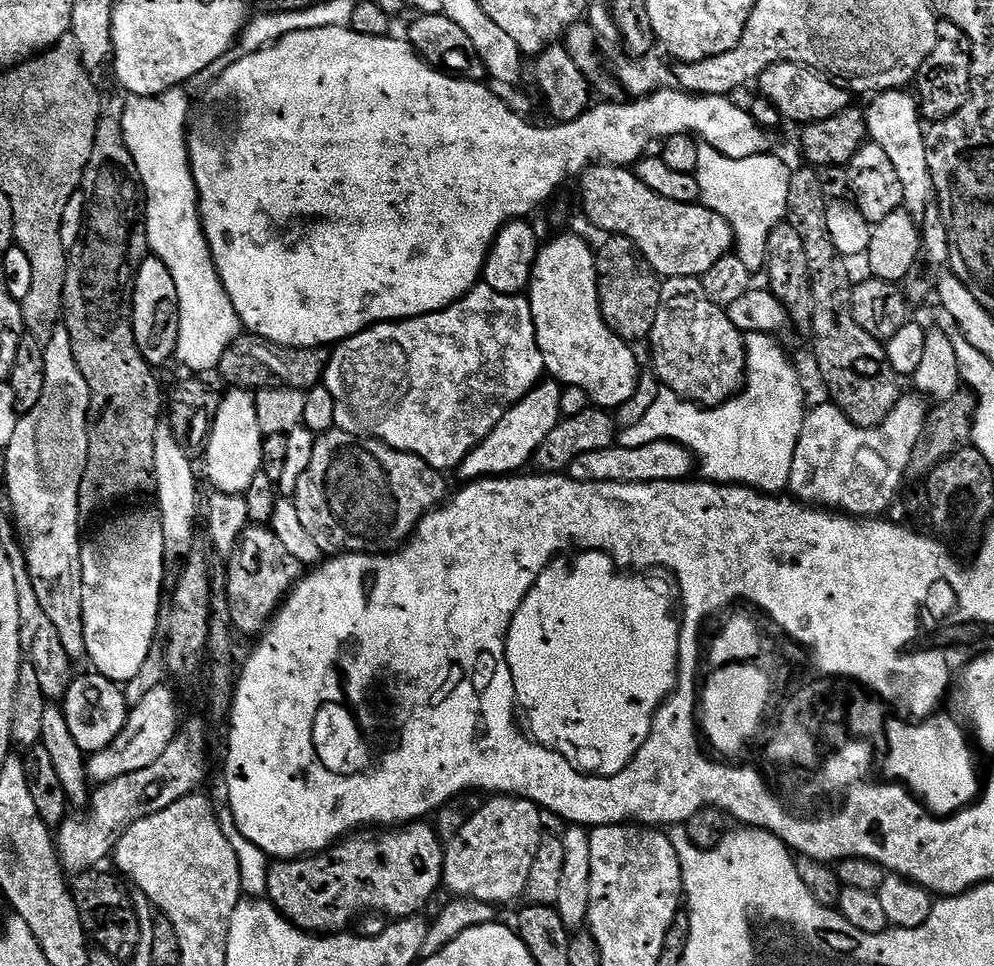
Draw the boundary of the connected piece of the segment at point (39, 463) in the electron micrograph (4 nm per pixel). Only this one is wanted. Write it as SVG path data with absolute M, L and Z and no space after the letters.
M60 326L53 334L53 340L50 341L44 350L46 358L46 386L42 390L42 399L38 401L38 406L34 406L34 410L23 413L17 422L17 430L14 438L11 439L8 447L4 448L6 456L6 474L8 475L6 492L8 492L8 500L12 503L12 508L16 511L15 523L24 527L24 532L28 535L28 544L26 540L26 559L28 562L28 578L31 583L34 594L38 594L38 602L42 606L42 610L46 610L46 618L50 618L50 622L54 622L54 630L58 630L58 634L62 638L62 642L66 646L68 655L76 658L84 652L84 623L82 622L82 562L80 561L80 549L82 547L82 539L80 540L80 523L82 517L80 514L80 494L84 486L84 471L86 470L86 462L88 461L88 426L90 423L90 413L92 411L92 395L90 394L89 384L85 380L85 376L80 373L74 358L74 350L70 346L70 334L64 327Z

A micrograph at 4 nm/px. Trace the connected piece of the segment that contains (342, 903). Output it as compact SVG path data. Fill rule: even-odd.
M413 822L403 826L392 826L387 830L357 830L332 845L331 848L325 848L319 854L297 858L295 860L276 860L268 869L268 890L267 899L284 917L291 922L295 928L300 928L309 934L340 934L345 931L344 928L351 922L355 916L360 916L363 912L385 912L388 918L412 918L427 906L432 900L432 895L436 891L441 891L443 881L445 845L441 843L436 836L436 830L431 823Z

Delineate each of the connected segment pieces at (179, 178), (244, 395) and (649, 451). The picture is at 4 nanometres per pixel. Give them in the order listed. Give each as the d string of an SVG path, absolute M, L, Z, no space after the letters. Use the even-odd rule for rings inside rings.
M183 87L172 88L168 92L164 92L161 96L134 96L129 95L128 105L123 105L120 117L122 118L122 130L126 138L126 148L130 150L130 154L134 158L134 166L138 166L138 174L140 181L144 187L144 195L146 197L146 219L148 221L148 247L151 255L155 259L161 260L166 266L166 270L170 270L170 278L174 278L174 287L178 290L178 306L180 307L180 325L178 326L178 342L176 343L175 359L181 360L186 367L189 368L189 373L200 374L196 372L213 372L215 373L221 362L224 361L224 356L228 353L228 349L233 344L241 339L242 325L240 316L234 310L234 306L230 302L230 298L224 292L224 287L220 281L220 275L216 273L216 263L212 260L212 251L208 249L208 240L204 236L204 230L200 223L200 195L196 192L196 183L192 177L192 165L188 163L188 137L186 135L186 125L190 120L190 113L193 111L194 104L188 101L188 96L184 93Z
M228 390L224 401L215 405L212 432L208 435L208 480L215 491L239 496L257 483L262 472L262 450L265 436L259 430L253 393L248 390Z
M659 440L637 448L613 446L606 450L594 450L590 454L582 454L578 458L574 458L574 462L566 469L566 475L569 478L578 482L586 482L587 484L657 484L667 480L684 482L691 477L688 476L691 472L694 472L694 457L692 453L681 444L675 444L669 440Z

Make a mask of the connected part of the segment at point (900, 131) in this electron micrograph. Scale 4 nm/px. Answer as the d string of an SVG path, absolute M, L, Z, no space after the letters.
M892 89L875 95L872 104L865 109L869 139L880 146L893 163L904 189L903 209L907 215L923 223L925 210L932 199L934 189L926 158L925 131L920 117L918 102L907 91Z

